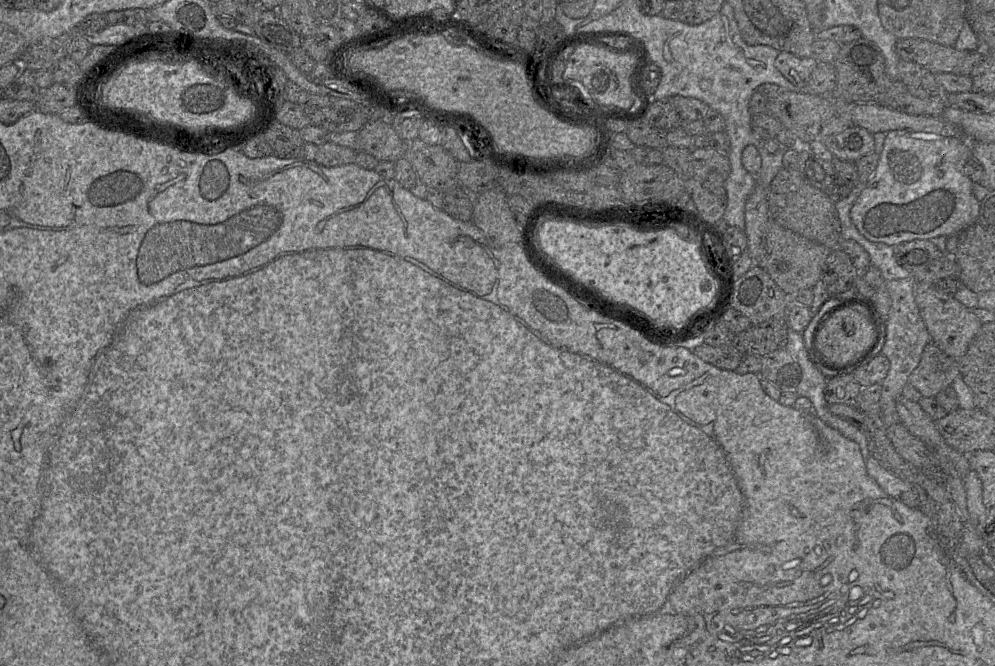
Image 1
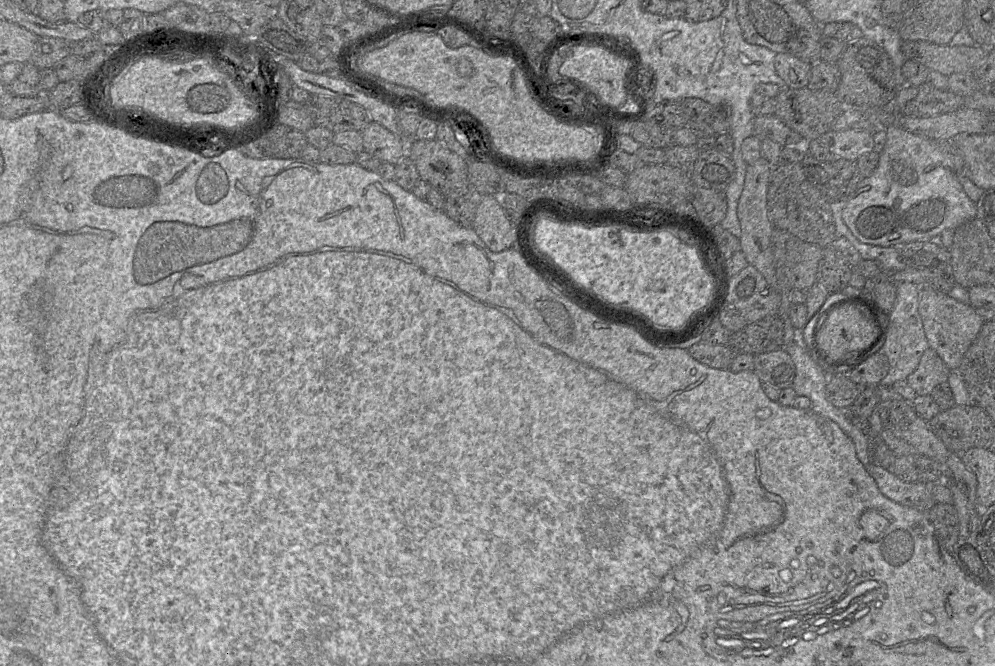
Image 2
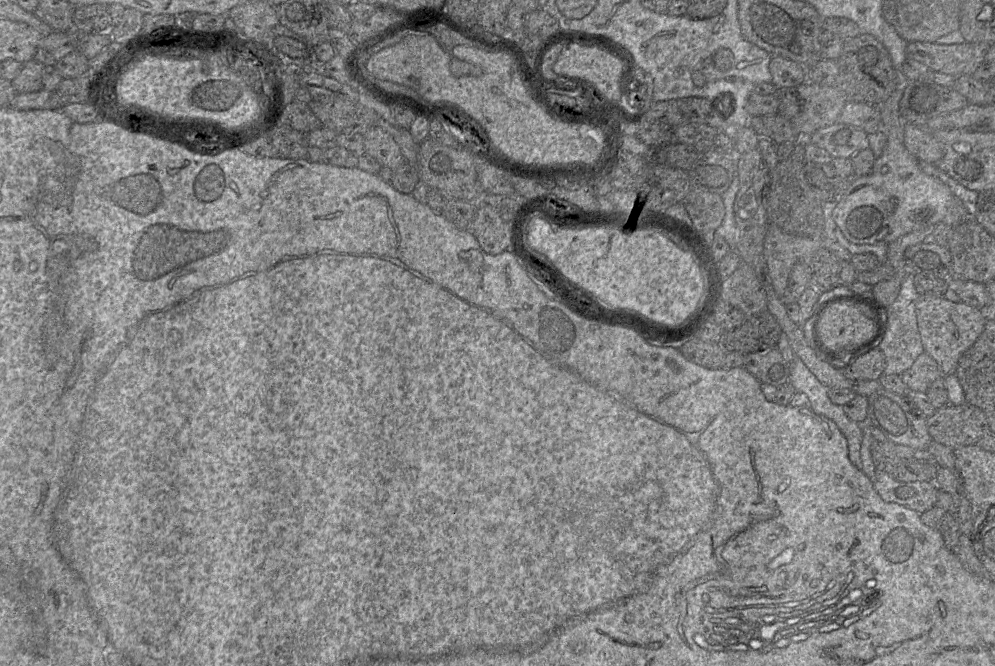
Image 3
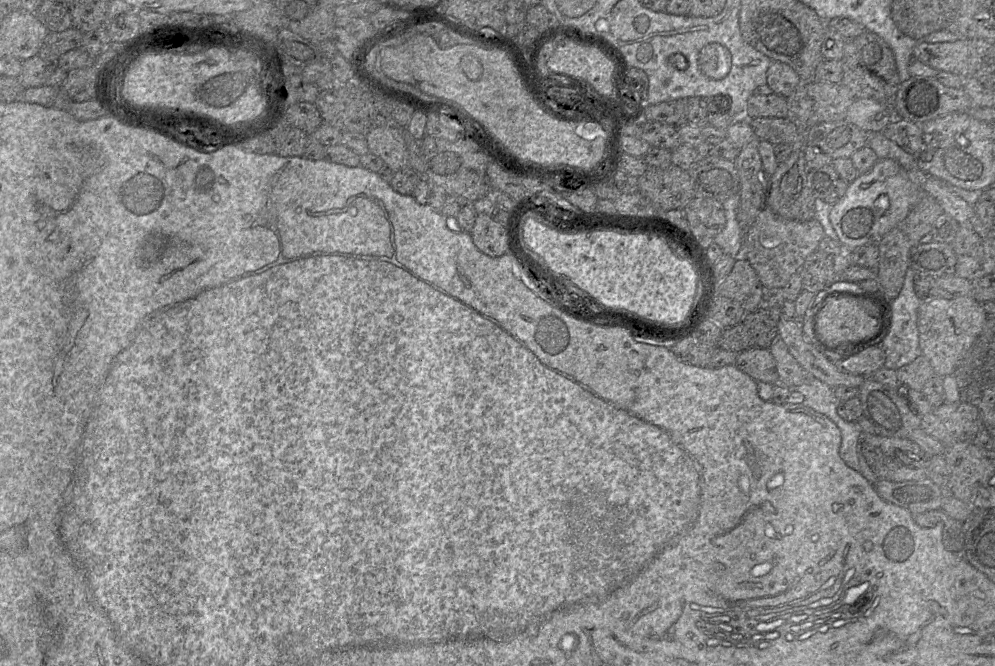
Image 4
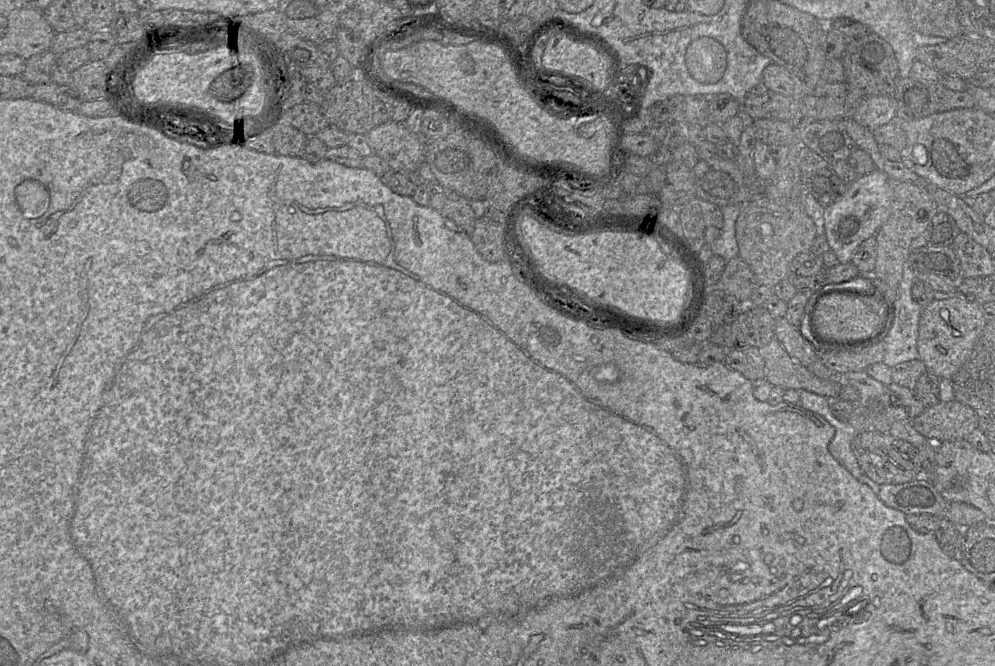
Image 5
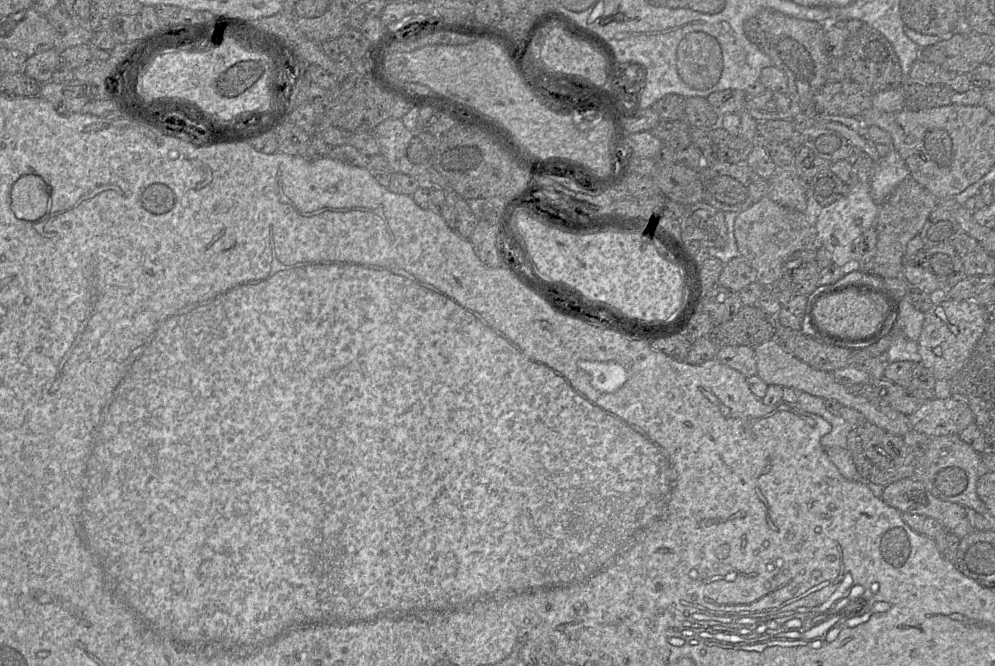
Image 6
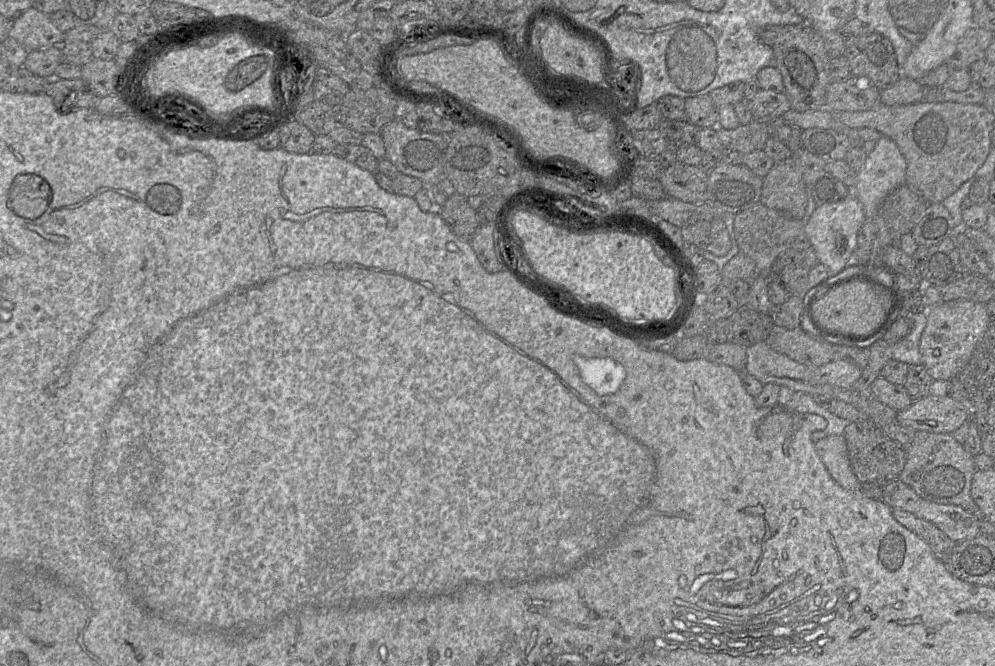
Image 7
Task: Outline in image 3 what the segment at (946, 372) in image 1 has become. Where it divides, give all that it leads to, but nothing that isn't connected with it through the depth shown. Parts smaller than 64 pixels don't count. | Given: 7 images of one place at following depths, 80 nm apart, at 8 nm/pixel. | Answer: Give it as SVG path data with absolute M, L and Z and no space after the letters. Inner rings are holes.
M926 352L919 355L900 377L910 391L924 393L935 380L944 378L937 362Z

